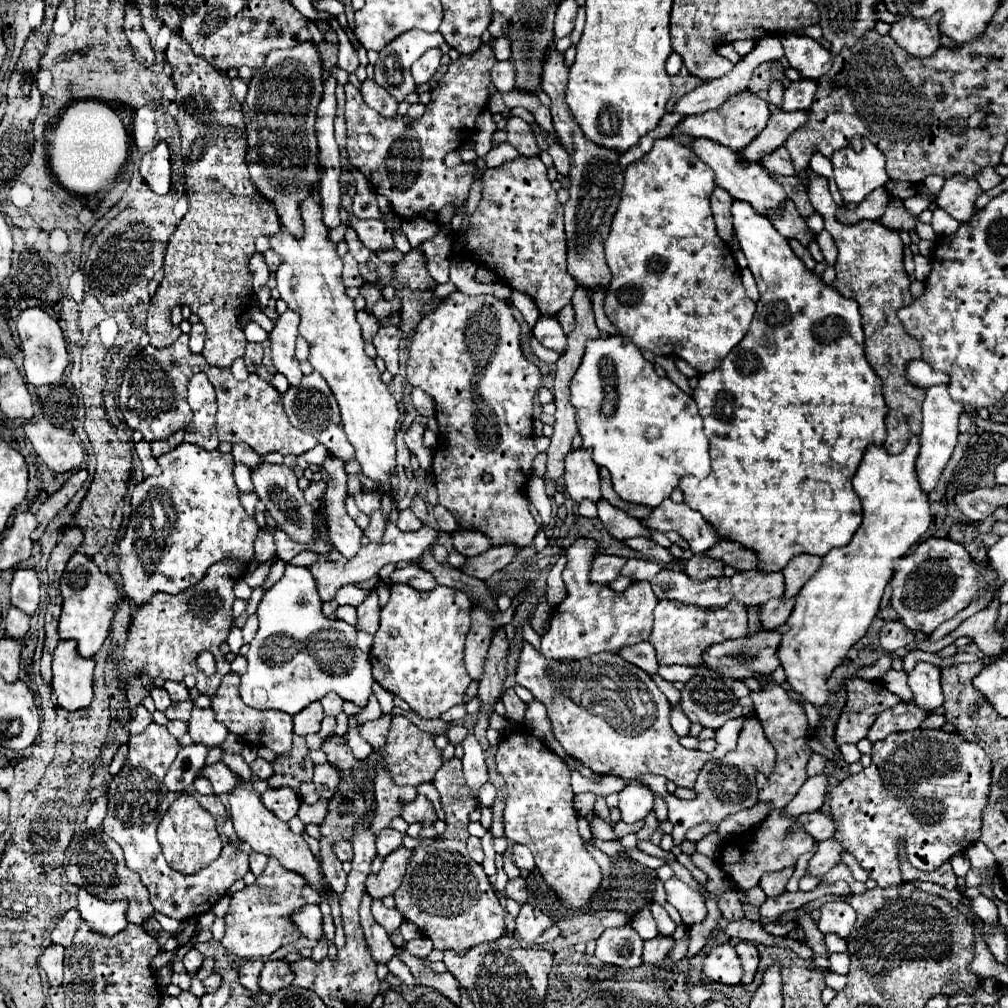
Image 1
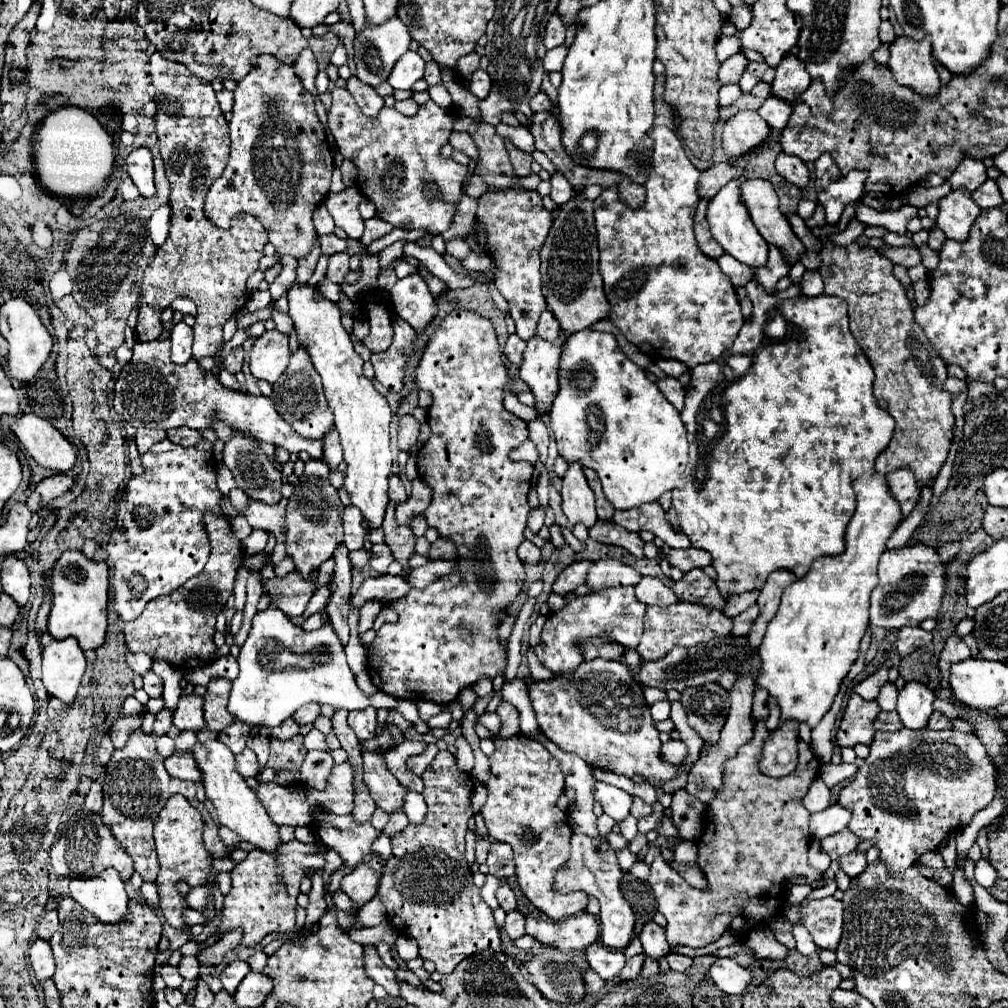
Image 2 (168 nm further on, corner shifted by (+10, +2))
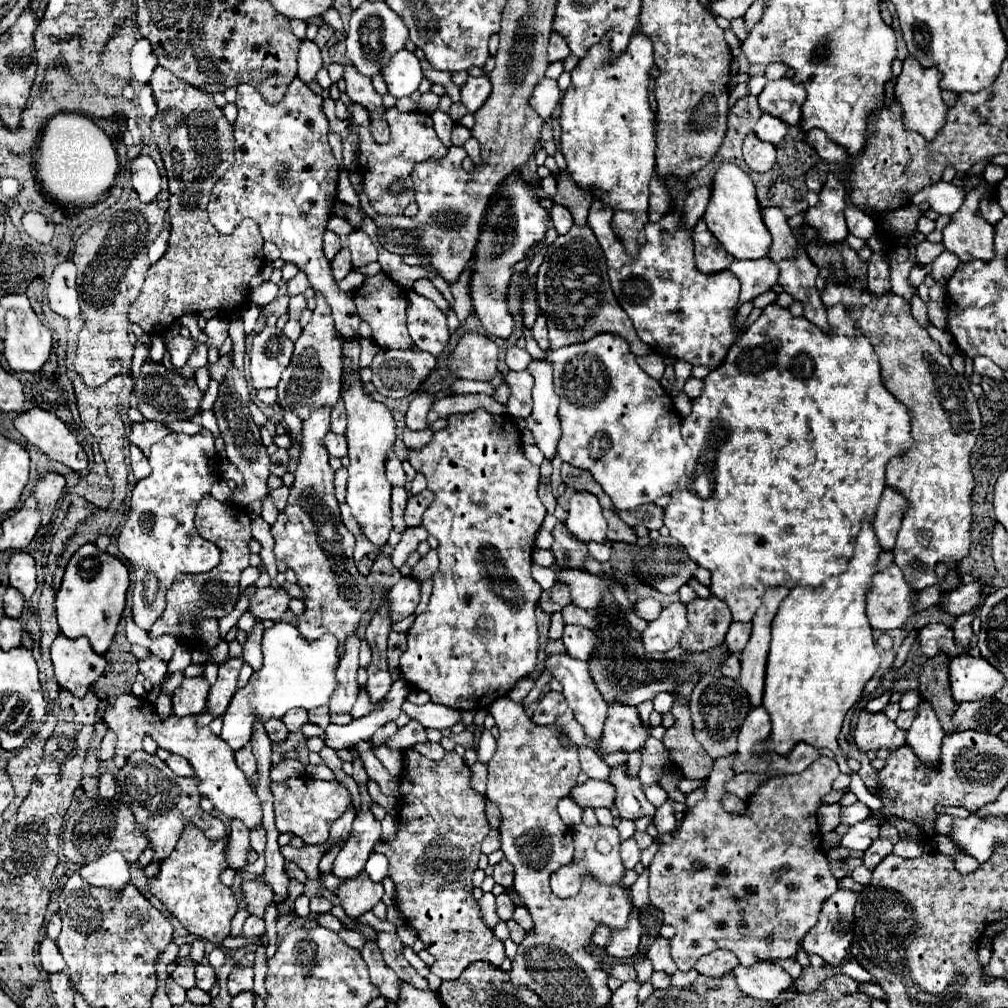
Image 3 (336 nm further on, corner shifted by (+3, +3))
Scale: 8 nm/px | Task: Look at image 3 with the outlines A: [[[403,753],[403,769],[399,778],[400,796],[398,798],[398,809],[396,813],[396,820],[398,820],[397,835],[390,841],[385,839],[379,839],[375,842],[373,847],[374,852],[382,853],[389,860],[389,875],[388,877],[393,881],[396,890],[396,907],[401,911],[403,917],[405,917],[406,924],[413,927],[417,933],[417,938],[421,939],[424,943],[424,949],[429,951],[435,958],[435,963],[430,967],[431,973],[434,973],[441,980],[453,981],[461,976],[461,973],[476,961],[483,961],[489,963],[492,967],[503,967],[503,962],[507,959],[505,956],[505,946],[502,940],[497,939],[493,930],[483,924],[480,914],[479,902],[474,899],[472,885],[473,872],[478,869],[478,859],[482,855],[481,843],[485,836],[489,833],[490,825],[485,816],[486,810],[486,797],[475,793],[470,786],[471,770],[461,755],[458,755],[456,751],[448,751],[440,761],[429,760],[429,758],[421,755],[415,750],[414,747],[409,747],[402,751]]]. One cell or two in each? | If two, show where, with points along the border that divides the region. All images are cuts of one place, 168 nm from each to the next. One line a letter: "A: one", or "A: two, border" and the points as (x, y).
A: one

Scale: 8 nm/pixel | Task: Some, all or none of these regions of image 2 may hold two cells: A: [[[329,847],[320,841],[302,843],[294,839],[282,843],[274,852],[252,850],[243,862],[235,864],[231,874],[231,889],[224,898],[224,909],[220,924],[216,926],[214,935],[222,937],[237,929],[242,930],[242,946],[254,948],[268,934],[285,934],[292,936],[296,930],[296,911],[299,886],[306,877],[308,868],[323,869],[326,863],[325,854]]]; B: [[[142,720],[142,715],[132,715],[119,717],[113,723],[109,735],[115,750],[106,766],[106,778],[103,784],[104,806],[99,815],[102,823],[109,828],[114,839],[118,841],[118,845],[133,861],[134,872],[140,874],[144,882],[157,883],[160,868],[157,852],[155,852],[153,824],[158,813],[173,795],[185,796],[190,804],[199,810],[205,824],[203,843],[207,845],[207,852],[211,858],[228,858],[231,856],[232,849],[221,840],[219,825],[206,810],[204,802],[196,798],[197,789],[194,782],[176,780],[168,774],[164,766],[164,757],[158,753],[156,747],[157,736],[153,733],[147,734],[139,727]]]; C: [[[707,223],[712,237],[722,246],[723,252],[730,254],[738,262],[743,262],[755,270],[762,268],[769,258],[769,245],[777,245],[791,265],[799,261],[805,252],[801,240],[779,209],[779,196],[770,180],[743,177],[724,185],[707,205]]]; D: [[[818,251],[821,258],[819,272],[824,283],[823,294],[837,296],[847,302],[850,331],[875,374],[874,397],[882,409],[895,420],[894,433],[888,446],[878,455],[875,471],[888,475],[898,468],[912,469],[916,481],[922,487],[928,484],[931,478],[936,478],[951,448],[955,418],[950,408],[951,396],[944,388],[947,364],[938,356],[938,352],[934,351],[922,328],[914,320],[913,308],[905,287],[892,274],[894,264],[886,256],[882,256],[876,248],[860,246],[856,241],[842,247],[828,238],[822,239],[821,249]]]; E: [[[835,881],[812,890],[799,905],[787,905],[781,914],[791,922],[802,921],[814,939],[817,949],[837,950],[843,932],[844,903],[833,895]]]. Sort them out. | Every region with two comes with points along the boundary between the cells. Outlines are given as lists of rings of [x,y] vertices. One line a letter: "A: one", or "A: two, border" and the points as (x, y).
A: one
B: two, border (138, 725), (127, 736), (124, 745), (115, 749)
C: two, border (742, 180), (739, 185), (740, 203), (768, 245)
D: one
E: two, border (832, 895), (827, 894), (820, 898), (811, 899), (803, 906), (798, 905)

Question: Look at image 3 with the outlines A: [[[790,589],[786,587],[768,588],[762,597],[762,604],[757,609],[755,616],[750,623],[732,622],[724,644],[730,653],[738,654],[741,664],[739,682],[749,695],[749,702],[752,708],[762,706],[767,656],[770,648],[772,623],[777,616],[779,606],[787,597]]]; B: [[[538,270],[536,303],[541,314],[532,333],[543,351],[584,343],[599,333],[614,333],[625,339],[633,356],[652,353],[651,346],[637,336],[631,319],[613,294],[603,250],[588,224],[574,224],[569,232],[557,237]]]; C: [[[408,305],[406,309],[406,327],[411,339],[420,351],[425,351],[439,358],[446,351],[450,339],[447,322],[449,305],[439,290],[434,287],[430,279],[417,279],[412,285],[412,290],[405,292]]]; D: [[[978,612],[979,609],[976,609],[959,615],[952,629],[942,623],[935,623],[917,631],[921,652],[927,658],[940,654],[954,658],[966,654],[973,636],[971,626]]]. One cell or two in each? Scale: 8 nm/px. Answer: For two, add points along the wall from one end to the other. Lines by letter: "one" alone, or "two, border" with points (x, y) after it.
A: two, border (750, 622), (750, 635), (742, 651), (738, 654)
B: two, border (541, 314), (546, 319), (547, 340), (550, 349)
C: two, border (412, 290), (428, 298), (446, 316)
D: two, border (952, 629), (954, 640), (967, 650)

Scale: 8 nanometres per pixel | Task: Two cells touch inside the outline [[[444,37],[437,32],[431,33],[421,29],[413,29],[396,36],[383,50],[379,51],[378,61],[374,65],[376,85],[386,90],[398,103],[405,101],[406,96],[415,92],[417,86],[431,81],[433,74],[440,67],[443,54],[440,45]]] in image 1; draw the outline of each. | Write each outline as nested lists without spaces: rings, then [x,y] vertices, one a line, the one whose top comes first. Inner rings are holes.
[[[413,29],[396,36],[383,50],[379,51],[380,57],[374,65],[375,74],[373,78],[376,85],[381,86],[381,89],[391,94],[398,103],[405,101],[406,96],[415,92],[417,88],[411,74],[412,63],[418,60],[424,52],[439,47],[444,42],[444,37],[441,37],[438,31],[431,33],[421,29]]]
[[[434,47],[428,50],[412,63],[411,74],[415,86],[426,84],[431,81],[433,74],[438,71],[440,67],[440,59],[443,54],[440,47]]]

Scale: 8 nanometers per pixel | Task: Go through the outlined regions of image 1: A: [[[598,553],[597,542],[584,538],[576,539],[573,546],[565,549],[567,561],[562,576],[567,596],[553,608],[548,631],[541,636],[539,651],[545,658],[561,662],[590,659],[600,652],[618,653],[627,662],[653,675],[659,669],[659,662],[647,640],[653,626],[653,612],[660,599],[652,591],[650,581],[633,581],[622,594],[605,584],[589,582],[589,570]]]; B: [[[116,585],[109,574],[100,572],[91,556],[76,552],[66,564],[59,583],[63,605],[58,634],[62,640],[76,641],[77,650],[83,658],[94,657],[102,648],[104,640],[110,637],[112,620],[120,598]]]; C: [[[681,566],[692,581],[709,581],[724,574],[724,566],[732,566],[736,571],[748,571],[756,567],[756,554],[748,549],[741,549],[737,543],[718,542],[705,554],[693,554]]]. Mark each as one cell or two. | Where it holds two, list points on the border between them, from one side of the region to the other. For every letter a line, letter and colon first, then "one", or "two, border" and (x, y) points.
A: two, border (646, 641), (625, 645), (618, 652)
B: one
C: two, border (704, 556), (711, 557), (714, 560), (718, 559), (724, 565)

